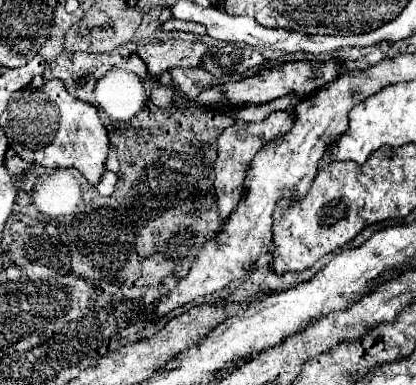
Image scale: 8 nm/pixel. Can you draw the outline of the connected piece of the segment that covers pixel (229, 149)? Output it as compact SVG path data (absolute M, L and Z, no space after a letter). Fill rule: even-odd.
M293 111L291 113L271 113L265 121L261 123L247 123L247 127L241 127L241 125L231 125L227 127L219 139L217 139L217 161L213 165L215 169L215 181L213 181L213 187L215 187L215 199L217 199L217 209L219 209L219 217L221 221L225 223L229 219L229 215L237 209L239 201L241 201L241 195L243 195L243 181L245 181L245 175L249 171L249 165L251 165L251 159L265 147L269 145L271 141L283 137L283 133L287 133L291 129L291 123L293 123Z

